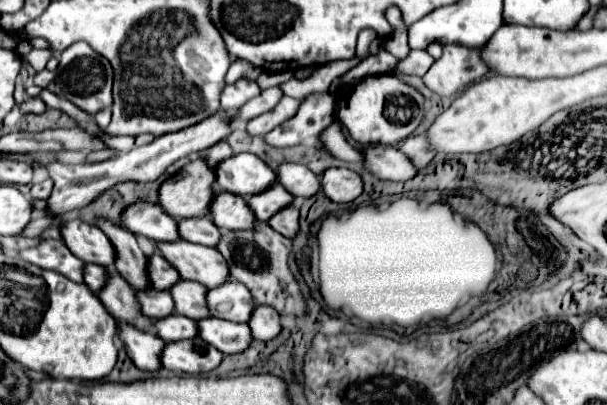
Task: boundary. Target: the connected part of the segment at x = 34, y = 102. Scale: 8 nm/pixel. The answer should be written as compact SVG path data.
M31 97L31 99L25 99L21 105L17 105L19 107L19 111L23 113L23 115L27 115L27 113L35 113L35 115L39 115L39 113L43 113L47 107L45 107L45 103L39 99L39 97Z

